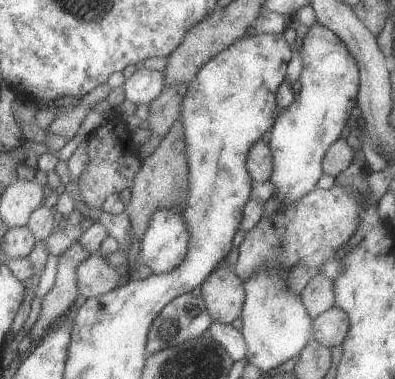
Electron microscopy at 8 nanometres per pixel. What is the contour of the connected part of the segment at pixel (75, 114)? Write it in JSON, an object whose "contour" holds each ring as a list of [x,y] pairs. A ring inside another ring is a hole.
{"contour":[[[110,82],[100,85],[95,91],[91,91],[87,96],[81,98],[79,105],[75,105],[72,109],[62,110],[50,125],[50,131],[75,141],[87,115],[97,109],[98,103],[109,99],[111,93],[113,93],[113,87]]]}

